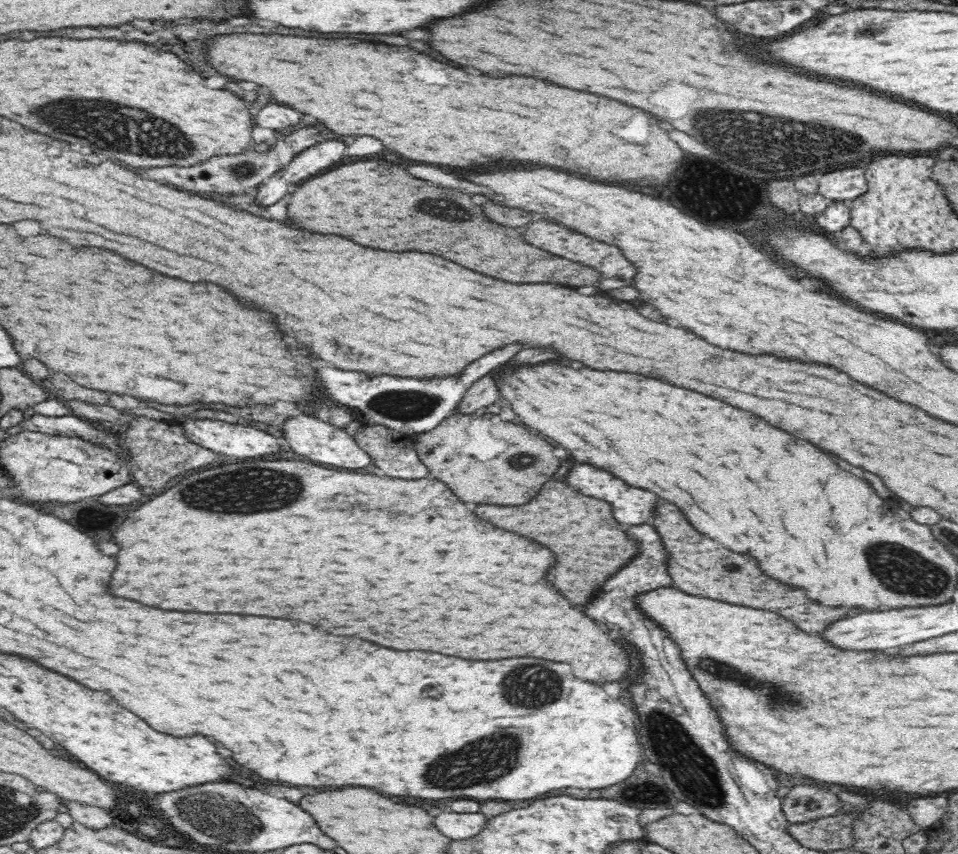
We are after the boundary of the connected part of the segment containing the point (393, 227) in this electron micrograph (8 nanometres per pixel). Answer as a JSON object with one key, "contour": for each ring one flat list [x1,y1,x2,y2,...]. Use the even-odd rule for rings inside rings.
{"contour":[[384,160,346,164,316,176,292,192,288,218,302,230,338,234,356,244,392,252,430,252,464,268,482,272,506,282,554,282,566,286,592,286,598,274,578,262,546,254,526,244,514,228,494,226,482,208,474,206,468,194,428,186,424,180,406,176,402,166],[488,228,488,230,486,230]]}

